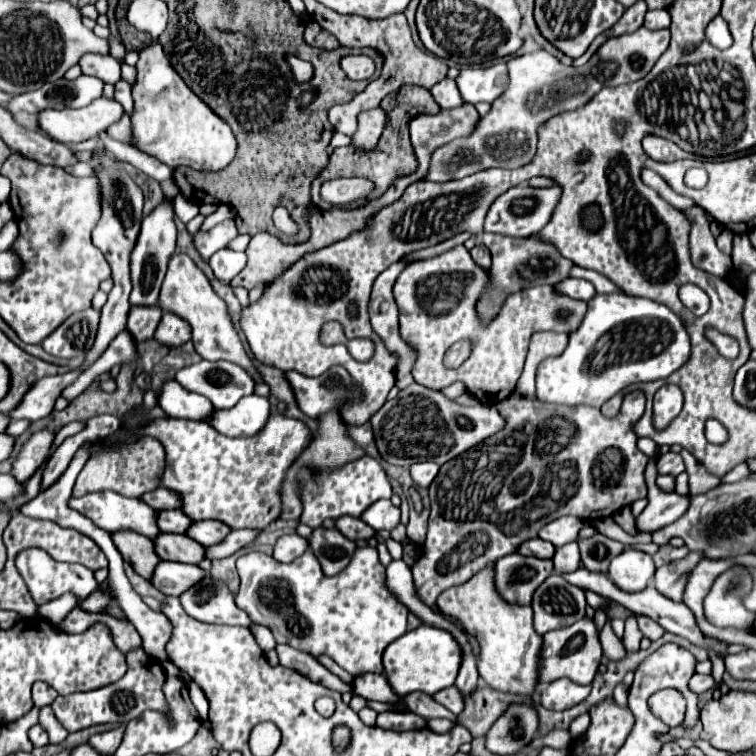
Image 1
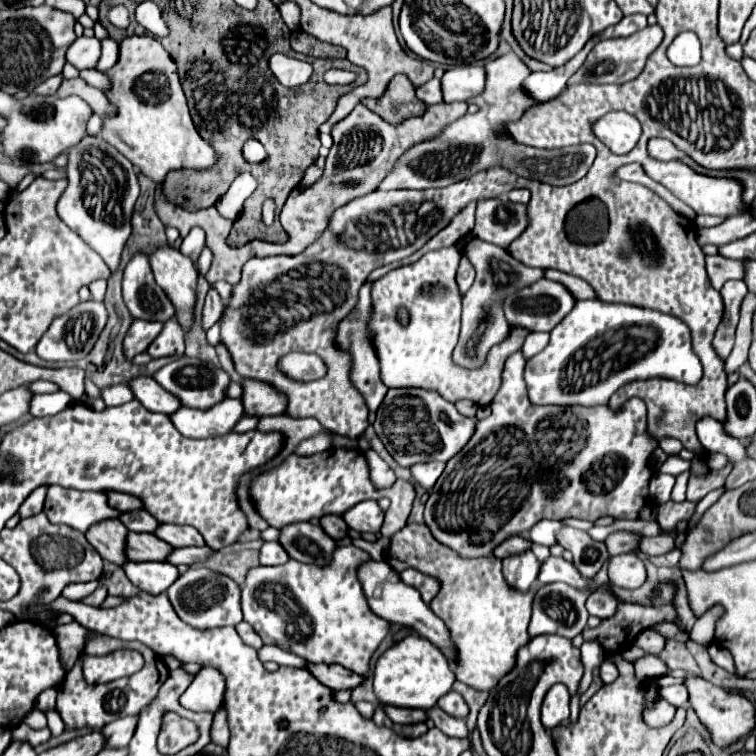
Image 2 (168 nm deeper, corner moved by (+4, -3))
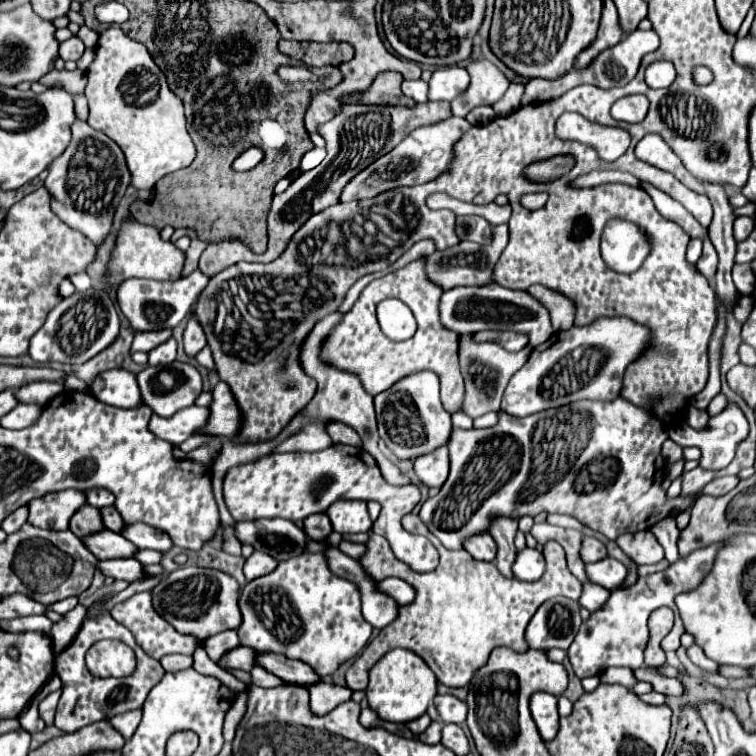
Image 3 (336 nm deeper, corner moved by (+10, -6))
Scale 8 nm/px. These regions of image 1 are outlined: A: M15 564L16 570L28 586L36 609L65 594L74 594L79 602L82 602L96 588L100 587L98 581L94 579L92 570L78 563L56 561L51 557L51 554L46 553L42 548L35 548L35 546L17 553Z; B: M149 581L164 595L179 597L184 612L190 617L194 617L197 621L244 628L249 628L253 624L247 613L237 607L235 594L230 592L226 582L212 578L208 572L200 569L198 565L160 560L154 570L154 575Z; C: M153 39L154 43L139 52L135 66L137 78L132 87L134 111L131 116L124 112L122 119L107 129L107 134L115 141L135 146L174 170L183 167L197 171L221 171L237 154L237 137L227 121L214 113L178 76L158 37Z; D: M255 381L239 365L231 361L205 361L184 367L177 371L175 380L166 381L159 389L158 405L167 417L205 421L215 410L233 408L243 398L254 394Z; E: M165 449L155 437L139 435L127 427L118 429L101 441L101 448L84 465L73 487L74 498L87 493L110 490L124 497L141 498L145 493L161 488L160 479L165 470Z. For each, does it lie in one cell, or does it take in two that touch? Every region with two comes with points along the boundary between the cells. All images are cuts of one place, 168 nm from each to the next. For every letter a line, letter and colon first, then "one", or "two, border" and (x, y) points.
A: one
B: two, border (208, 576), (203, 577), (190, 586), (179, 597)
C: two, border (131, 116), (130, 127), (135, 145)
D: two, border (174, 380), (187, 390), (203, 395), (215, 409)
E: one

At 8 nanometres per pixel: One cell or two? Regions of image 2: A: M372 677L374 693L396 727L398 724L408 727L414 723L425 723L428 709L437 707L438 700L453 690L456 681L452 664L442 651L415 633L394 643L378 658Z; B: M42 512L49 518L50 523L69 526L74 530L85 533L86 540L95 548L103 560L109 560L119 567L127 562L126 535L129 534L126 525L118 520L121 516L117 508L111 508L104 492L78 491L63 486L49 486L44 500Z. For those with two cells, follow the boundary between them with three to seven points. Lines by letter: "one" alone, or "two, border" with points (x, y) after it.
A: two, border (383, 705), (405, 707), (427, 710)
B: two, border (117, 519), (107, 518), (96, 522), (85, 533)

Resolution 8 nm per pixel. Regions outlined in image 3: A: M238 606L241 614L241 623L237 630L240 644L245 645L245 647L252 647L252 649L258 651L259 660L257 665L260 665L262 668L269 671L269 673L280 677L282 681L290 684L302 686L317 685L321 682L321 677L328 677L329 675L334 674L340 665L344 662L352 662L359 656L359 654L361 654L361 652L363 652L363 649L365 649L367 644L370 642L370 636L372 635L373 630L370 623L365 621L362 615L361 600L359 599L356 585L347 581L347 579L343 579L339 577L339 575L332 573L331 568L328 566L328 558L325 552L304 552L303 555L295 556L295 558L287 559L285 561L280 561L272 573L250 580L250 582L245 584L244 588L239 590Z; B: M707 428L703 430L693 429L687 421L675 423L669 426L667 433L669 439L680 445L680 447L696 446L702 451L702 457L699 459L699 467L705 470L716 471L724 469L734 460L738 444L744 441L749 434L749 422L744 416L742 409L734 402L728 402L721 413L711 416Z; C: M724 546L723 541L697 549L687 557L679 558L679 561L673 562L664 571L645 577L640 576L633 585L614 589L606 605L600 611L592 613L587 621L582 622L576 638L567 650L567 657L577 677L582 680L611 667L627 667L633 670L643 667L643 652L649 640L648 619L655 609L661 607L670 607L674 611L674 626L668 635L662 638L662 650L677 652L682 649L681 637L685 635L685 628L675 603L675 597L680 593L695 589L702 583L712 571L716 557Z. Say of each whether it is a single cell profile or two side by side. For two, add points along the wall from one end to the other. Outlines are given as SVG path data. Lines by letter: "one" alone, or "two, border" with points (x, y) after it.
A: two, border (259, 652), (271, 651), (288, 658), (299, 659), (306, 662), (321, 676)
B: one
C: one

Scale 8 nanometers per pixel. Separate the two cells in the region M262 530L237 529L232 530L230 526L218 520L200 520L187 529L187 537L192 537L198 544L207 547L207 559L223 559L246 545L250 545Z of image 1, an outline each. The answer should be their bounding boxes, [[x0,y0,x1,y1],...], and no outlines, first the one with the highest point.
[[186,520,232,548],[207,528,262,559]]

